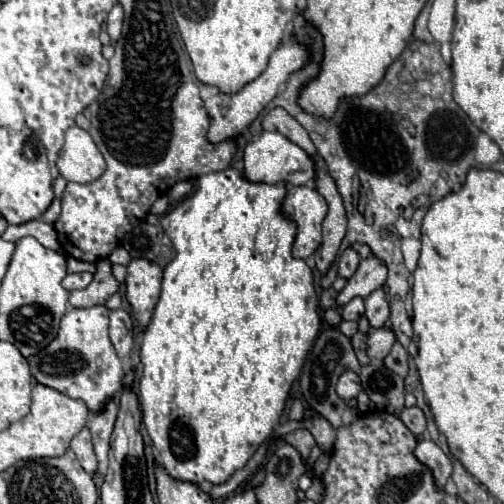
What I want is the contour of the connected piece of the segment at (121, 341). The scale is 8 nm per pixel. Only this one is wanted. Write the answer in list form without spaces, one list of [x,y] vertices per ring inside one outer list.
[[[122,308],[110,312],[110,340],[120,358],[126,358],[134,346],[134,324]]]

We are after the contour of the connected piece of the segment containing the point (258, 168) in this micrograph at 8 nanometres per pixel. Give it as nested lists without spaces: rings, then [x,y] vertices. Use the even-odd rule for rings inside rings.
[[[262,132],[258,140],[250,142],[244,148],[244,178],[250,182],[262,182],[262,184],[284,182],[292,186],[302,186],[302,184],[312,182],[314,164],[302,148],[292,144],[280,132]]]

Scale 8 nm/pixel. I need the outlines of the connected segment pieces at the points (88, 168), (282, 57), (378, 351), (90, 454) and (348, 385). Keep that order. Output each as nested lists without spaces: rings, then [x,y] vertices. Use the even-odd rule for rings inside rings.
[[[78,126],[66,130],[66,142],[58,156],[58,170],[66,182],[90,184],[102,176],[106,162],[90,134]]]
[[[294,40],[290,42],[282,42],[278,46],[278,50],[270,56],[270,62],[268,62],[268,68],[250,84],[246,84],[240,92],[236,94],[216,94],[212,98],[208,98],[204,102],[206,106],[206,112],[210,116],[210,128],[208,128],[208,140],[212,144],[220,144],[220,142],[226,142],[226,140],[234,140],[238,138],[256,118],[258,114],[272,102],[272,98],[278,94],[278,86],[284,84],[290,76],[290,72],[298,70],[304,66],[304,62],[308,60],[308,50],[300,44],[296,44]]]
[[[388,328],[372,330],[372,334],[368,336],[366,354],[368,354],[370,358],[384,360],[384,358],[390,354],[392,344],[394,344],[394,332],[392,332],[392,330],[388,330]]]
[[[84,428],[80,434],[74,436],[74,440],[70,442],[70,448],[74,450],[78,462],[82,464],[82,468],[86,472],[90,472],[92,476],[96,476],[96,468],[98,468],[98,460],[94,456],[94,450],[92,450],[92,440],[90,440],[90,430]]]
[[[348,370],[348,372],[344,372],[344,374],[340,376],[338,386],[336,386],[336,392],[338,392],[338,396],[340,396],[342,400],[352,400],[352,398],[356,398],[360,390],[362,390],[362,384],[360,384],[358,374],[354,374],[354,372]]]

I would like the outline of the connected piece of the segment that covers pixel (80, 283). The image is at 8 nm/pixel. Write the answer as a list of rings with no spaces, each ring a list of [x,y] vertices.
[[[82,272],[82,274],[68,274],[64,280],[62,280],[62,286],[72,292],[72,290],[80,290],[80,288],[86,288],[92,280],[92,274],[88,272]]]

